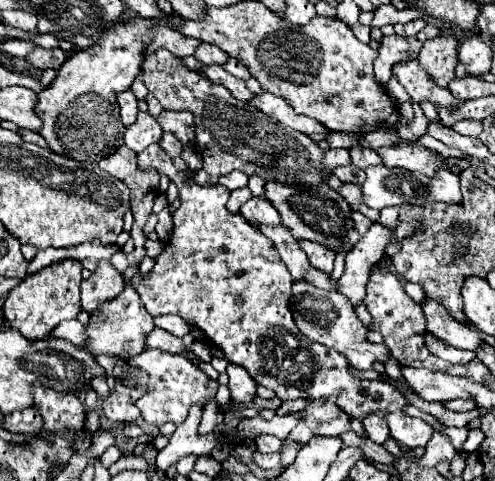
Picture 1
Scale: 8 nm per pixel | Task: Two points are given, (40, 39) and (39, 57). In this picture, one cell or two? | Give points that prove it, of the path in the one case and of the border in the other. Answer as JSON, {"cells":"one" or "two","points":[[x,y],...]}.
{"cells":"two","points":[[36,46],[41,46],[42,48],[46,48],[46,50],[51,50],[51,48],[59,47]]}

